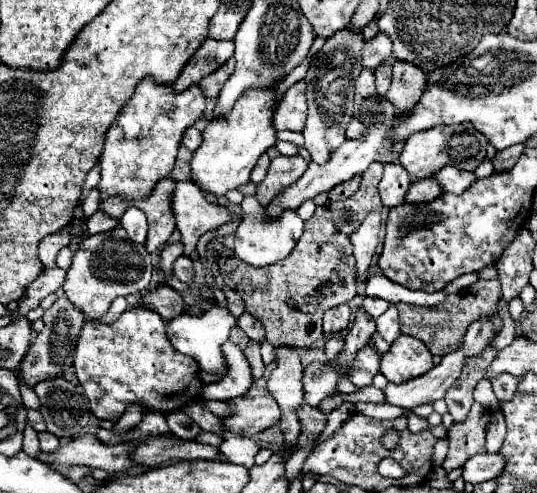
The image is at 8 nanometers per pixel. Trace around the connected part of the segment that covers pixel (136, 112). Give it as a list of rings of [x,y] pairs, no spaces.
[[[142,78],[132,98],[118,112],[116,122],[110,126],[100,156],[102,180],[98,190],[100,198],[122,194],[126,198],[144,198],[152,192],[156,182],[166,178],[176,162],[176,152],[182,134],[196,120],[202,118],[206,96],[198,84],[176,92],[172,84],[160,84],[156,78]]]

